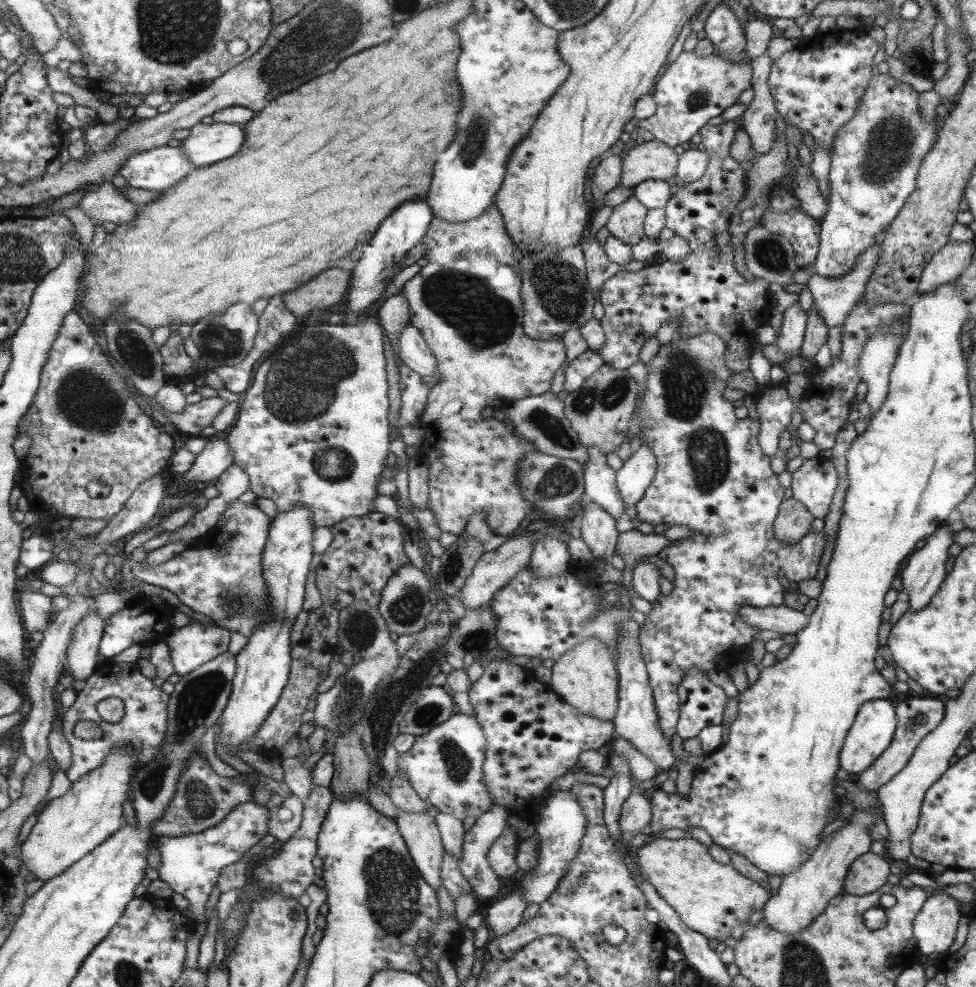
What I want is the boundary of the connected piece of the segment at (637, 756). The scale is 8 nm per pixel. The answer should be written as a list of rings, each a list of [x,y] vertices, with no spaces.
[[[615,737],[611,754],[624,758],[635,781],[654,778],[659,772],[658,766],[647,755],[623,738]]]

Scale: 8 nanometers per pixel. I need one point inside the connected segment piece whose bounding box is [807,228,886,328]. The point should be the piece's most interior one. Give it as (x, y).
(833, 297)

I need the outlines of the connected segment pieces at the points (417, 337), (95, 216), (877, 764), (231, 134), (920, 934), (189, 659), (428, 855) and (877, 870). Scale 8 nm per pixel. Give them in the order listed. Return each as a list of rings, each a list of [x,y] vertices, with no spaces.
[[[407,321],[405,329],[399,335],[398,356],[403,368],[415,372],[420,377],[431,376],[438,370],[438,362],[430,351],[430,347],[423,341],[419,330]]]
[[[112,183],[100,185],[97,189],[86,193],[81,202],[81,209],[89,219],[111,222],[117,226],[125,225],[135,219],[138,206],[133,205]]]
[[[927,695],[907,700],[898,698],[895,706],[895,719],[898,721],[898,727],[895,728],[894,740],[891,740],[890,747],[882,755],[879,755],[870,767],[853,778],[855,785],[867,791],[876,791],[882,784],[889,782],[907,764],[919,742],[933,731],[937,724],[943,720],[943,716],[944,699],[942,697]]]
[[[199,122],[189,128],[189,132],[180,149],[195,168],[209,167],[230,158],[240,151],[247,139],[245,125],[242,124]]]
[[[943,891],[931,895],[922,904],[913,922],[913,935],[921,955],[945,953],[955,936],[959,909],[955,899]]]
[[[191,619],[181,628],[172,627],[164,642],[175,674],[181,677],[227,651],[230,632],[218,625]]]
[[[397,810],[397,818],[395,818],[395,821],[398,825],[398,831],[406,843],[407,850],[413,858],[415,868],[421,873],[422,879],[425,880],[431,888],[437,890],[439,884],[442,884],[440,867],[441,858],[444,858],[444,848],[441,848],[441,833],[437,832],[435,820],[433,820],[427,812],[409,815],[409,813],[403,813]]]
[[[871,851],[858,856],[850,864],[843,890],[853,896],[863,896],[878,891],[889,876],[889,864]]]

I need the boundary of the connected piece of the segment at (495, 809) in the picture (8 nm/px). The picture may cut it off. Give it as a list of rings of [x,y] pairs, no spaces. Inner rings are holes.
[[[492,806],[489,811],[475,819],[473,826],[464,834],[462,840],[461,856],[457,860],[460,873],[470,884],[473,894],[477,893],[483,898],[490,899],[499,888],[499,878],[490,867],[489,860],[486,860],[486,852],[507,827],[509,817],[510,814],[507,814],[501,806]]]

